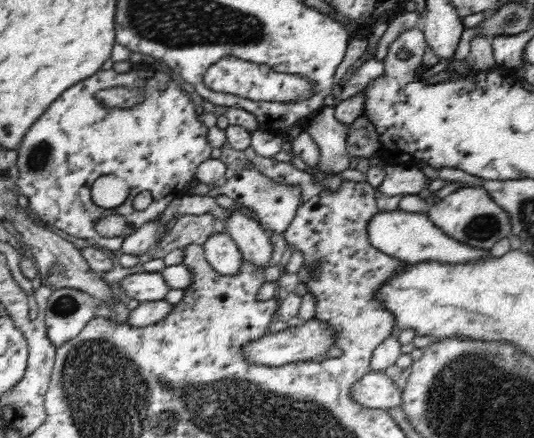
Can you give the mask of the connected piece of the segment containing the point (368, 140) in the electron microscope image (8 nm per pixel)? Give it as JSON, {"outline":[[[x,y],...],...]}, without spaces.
{"outline":[[[357,117],[346,132],[345,152],[348,156],[369,158],[378,155],[380,143],[375,128],[366,117]]]}

